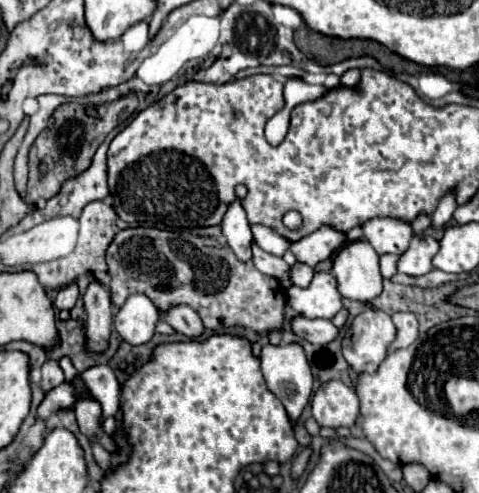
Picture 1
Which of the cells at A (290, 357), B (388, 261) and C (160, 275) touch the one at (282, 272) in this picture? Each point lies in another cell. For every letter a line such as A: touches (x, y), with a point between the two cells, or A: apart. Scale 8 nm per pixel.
A: apart
B: apart
C: touches (267, 274)

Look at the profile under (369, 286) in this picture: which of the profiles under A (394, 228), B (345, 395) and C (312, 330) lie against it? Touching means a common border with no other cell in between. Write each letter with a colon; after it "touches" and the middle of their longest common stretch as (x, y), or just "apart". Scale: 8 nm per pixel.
A: touches (372, 246)
B: apart
C: apart

